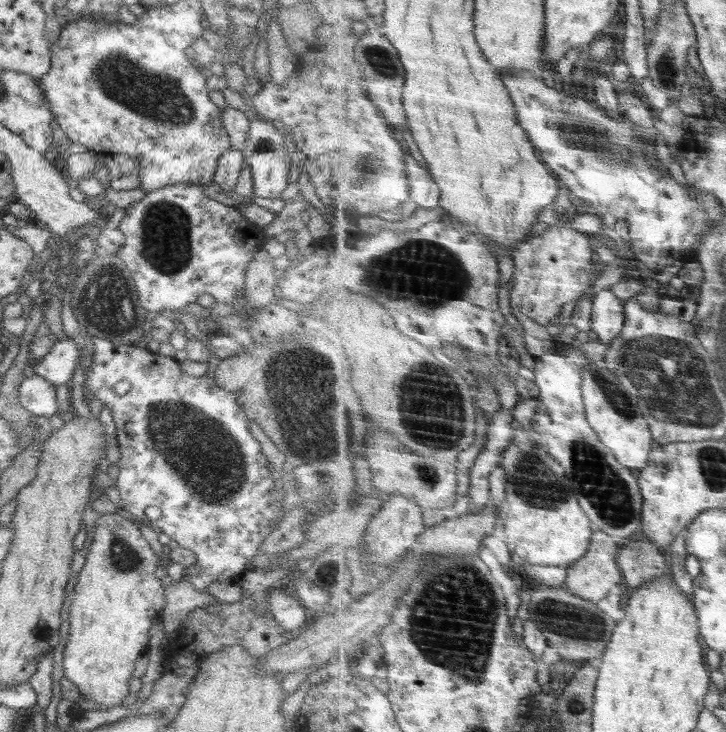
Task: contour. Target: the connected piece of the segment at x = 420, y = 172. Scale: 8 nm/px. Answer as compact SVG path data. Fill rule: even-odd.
M404 144L404 149L409 167L410 198L408 201L424 208L438 208L440 198L442 198L440 185L435 181L431 171L420 166L420 162L412 156L406 144Z

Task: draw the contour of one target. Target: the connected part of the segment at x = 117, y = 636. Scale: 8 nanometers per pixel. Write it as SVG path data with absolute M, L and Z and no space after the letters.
M119 513L103 514L97 519L95 526L89 530L85 563L78 573L65 611L70 629L63 651L64 676L79 688L84 698L99 704L100 709L119 709L122 700L130 695L128 680L132 678L134 662L138 656L148 652L148 631L154 620L161 620L167 603L165 586L154 575L157 566L165 560L153 551L138 527Z

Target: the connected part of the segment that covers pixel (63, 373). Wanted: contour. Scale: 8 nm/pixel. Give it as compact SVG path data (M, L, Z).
M68 338L59 341L40 362L32 362L29 374L35 374L53 385L72 384L72 378L79 366L81 348Z

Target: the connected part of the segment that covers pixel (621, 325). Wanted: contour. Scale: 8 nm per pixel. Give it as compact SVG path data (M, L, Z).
M611 288L597 293L594 301L592 329L602 344L612 347L625 330L627 314L622 302Z

